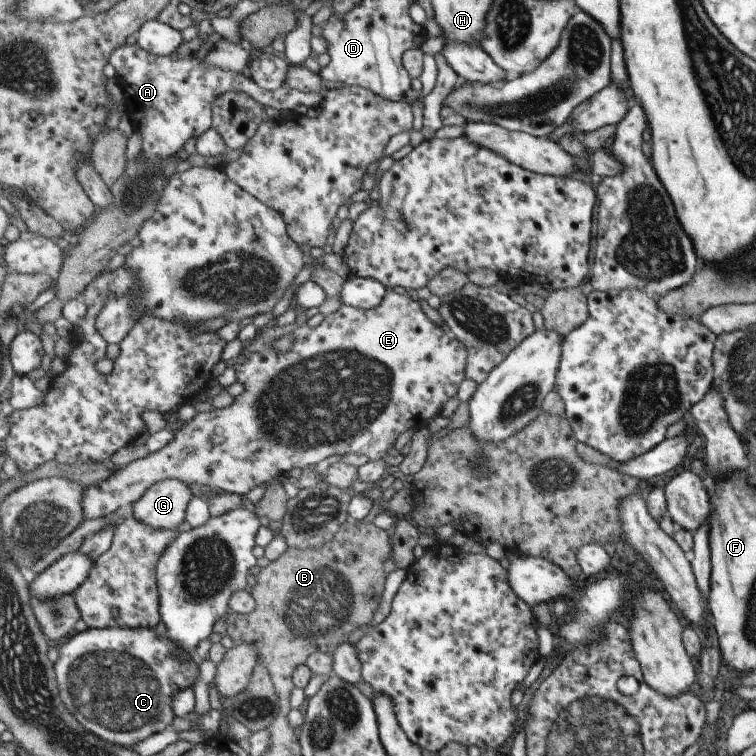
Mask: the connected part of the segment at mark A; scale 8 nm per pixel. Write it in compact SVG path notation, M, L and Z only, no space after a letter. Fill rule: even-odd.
M136 42L134 44L123 44L111 54L110 62L116 70L118 84L122 88L123 102L126 104L128 114L134 129L139 130L142 137L142 149L140 156L149 160L158 160L163 163L181 155L182 148L191 140L198 139L214 125L214 104L215 100L227 92L245 93L252 96L257 102L264 106L271 106L280 112L285 110L295 110L297 106L319 107L324 94L319 92L301 92L293 90L287 86L277 90L267 90L259 86L250 76L239 74L223 68L209 68L205 64L205 59L194 58L194 56L181 56L181 54L171 54L171 56L155 56L143 50Z

